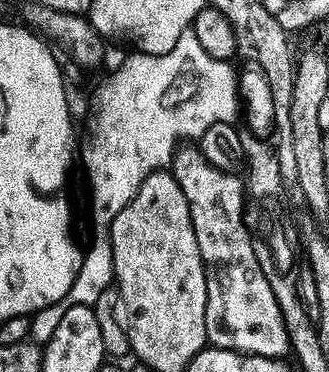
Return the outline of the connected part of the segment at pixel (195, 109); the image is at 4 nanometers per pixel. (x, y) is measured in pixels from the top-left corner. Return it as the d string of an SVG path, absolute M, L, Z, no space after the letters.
M188 28L176 39L176 47L164 55L151 53L129 54L118 65L118 70L107 81L102 81L94 89L90 97L90 134L86 137L86 146L80 149L80 165L86 168L86 181L90 184L90 221L94 224L94 238L90 246L85 246L80 271L76 271L76 279L72 279L72 287L68 287L68 295L54 305L42 309L30 317L29 340L34 343L45 343L52 339L52 331L56 331L62 316L72 307L81 305L95 306L103 300L102 292L115 284L114 260L112 259L112 239L110 224L132 203L136 191L140 191L140 183L148 179L150 173L165 170L174 160L177 143L181 137L199 139L214 123L231 120L234 112L240 109L238 78L236 69L230 61L212 59L204 47L200 47L193 28Z

